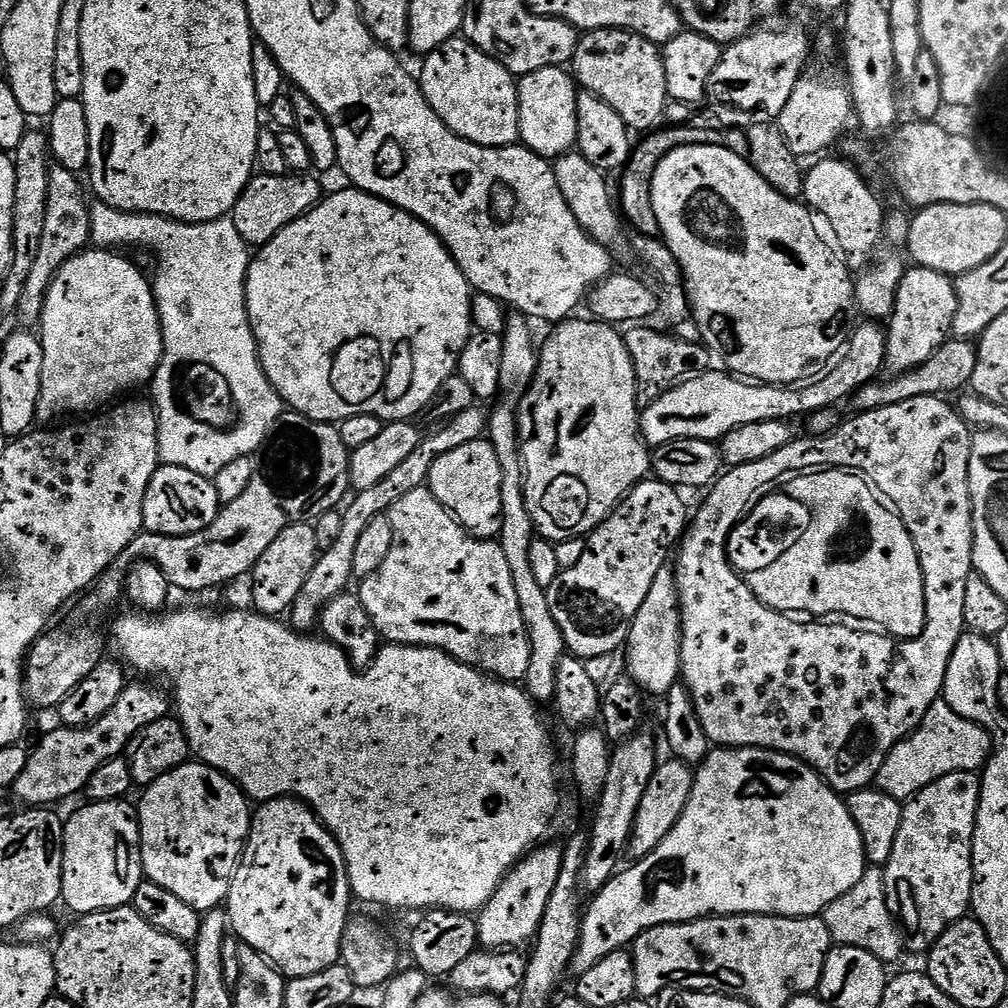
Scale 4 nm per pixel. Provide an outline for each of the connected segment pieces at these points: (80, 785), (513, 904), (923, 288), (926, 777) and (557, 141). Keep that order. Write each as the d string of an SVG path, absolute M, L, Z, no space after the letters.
M129 683L118 702L114 702L114 706L110 706L110 710L106 710L106 714L94 723L84 728L56 726L53 732L41 738L40 745L28 753L26 770L18 774L18 782L14 782L11 787L11 791L16 792L17 798L24 803L21 805L56 806L52 804L68 800L79 792L81 795L98 766L121 755L133 743L134 738L139 736L140 731L150 726L150 722L158 722L169 715L169 697L151 688L148 685L151 683L140 683L144 684Z
M537 846L509 872L501 882L494 898L486 907L481 908L475 917L478 930L478 944L484 950L520 950L531 945L540 930L542 916L546 914L546 904L554 886L558 883L558 874L562 870L564 848Z
M919 266L907 269L898 286L896 305L886 324L888 341L884 363L892 367L893 373L908 372L917 368L943 346L945 340L953 335L952 323L958 308L956 286L953 277L938 270Z
M942 698L926 710L926 718L921 722L920 727L914 729L905 740L898 742L887 752L884 757L884 765L878 770L876 775L875 787L881 792L890 794L890 798L901 802L907 802L913 796L918 795L926 786L938 782L938 778L946 778L946 774L955 772L975 772L979 773L988 762L988 757L994 751L993 737L982 725L967 721L966 718L959 717L947 705Z
M563 67L534 70L530 74L519 77L516 93L518 94L518 122L520 123L519 143L523 147L545 158L562 156L576 148L578 85Z

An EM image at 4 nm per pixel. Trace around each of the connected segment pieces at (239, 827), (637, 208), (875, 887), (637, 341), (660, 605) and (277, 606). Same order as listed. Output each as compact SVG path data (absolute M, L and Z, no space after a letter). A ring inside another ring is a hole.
M185 762L181 764L173 772L168 772L162 778L158 778L152 784L147 785L143 792L144 797L141 798L140 804L138 803L138 815L140 817L140 853L144 863L145 877L151 883L170 890L170 894L178 894L178 898L182 898L182 902L186 902L186 906L190 906L198 913L211 912L212 909L221 907L228 899L228 891L232 885L236 867L240 864L240 858L244 854L244 844L248 841L248 835L252 829L254 808L250 803L249 797L245 796L244 791L234 781L228 779L223 772L220 772L217 768L211 768L208 764L199 762Z
M685 122L675 126L660 126L655 130L641 135L635 141L630 158L625 162L620 176L620 192L618 188L618 207L623 219L629 225L637 228L641 237L659 237L658 214L654 214L654 202L652 201L652 183L654 182L654 170L658 170L658 162L670 154L670 150L678 150L682 146L698 146L699 144L717 144L728 148L732 152L746 154L750 150L748 133L740 128L720 128L715 132L712 128L691 128L691 123Z
M869 867L864 873L862 882L854 886L854 890L846 890L842 898L838 898L822 914L822 919L832 935L833 945L854 946L874 954L885 965L892 966L892 963L903 953L906 948L902 939L901 929L894 919L892 911L888 908L888 899L884 889L884 874L879 867Z
M628 326L623 329L624 345L634 362L634 374L638 384L638 392L645 401L656 399L662 390L667 390L689 376L709 371L710 353L703 343L682 340L675 334L667 336L652 326Z
M665 570L654 578L642 610L628 624L627 675L645 693L667 697L668 691L681 679L680 670L680 595L676 589L675 571Z
M311 523L295 524L282 530L282 534L278 534L278 538L274 538L274 542L267 548L266 554L262 554L262 558L258 558L258 562L252 568L250 573L250 581L252 580L251 607L262 616L283 617L298 598L306 578L310 578L310 570L314 570L316 557L320 555L321 551L322 549L318 546L316 529Z

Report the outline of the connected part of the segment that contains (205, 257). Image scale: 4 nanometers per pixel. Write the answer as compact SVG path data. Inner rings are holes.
M93 203L90 208L92 218L91 243L96 246L120 246L116 244L137 244L140 248L153 248L156 260L160 265L156 268L156 277L151 277L152 293L156 299L156 309L160 315L160 326L164 330L164 353L155 376L150 381L151 399L156 409L156 425L158 426L158 446L160 458L165 465L173 464L179 468L190 470L199 476L214 478L218 470L230 466L234 458L252 456L262 446L270 426L280 419L286 411L286 405L280 395L272 388L272 383L266 378L264 367L260 365L260 351L256 349L256 339L252 333L252 324L248 320L248 303L246 302L246 278L250 263L250 246L238 234L234 222L230 218L211 220L205 224L183 224L180 220L167 220L164 216L145 216L138 212L123 212L109 204Z

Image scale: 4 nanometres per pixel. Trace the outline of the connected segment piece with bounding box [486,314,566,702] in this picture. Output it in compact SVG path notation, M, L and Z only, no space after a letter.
M512 314L505 319L502 333L502 378L500 379L500 391L498 399L495 401L496 409L488 416L488 426L486 429L487 439L492 441L494 454L498 454L498 466L502 466L502 526L498 543L502 546L502 554L506 554L506 562L510 562L510 574L514 578L514 590L518 590L518 604L522 606L522 618L528 627L528 637L530 638L530 670L526 670L522 684L529 696L537 702L543 700L551 701L556 694L556 675L560 660L566 655L566 645L562 630L558 630L558 622L554 622L554 614L550 614L550 602L548 593L538 586L534 579L534 569L530 566L530 546L534 539L534 525L530 518L530 510L526 506L524 497L524 462L520 458L520 434L516 431L516 413L522 402L522 398L528 392L532 379L536 376L536 365L538 363L538 340L532 337L533 325L529 317L523 314Z

